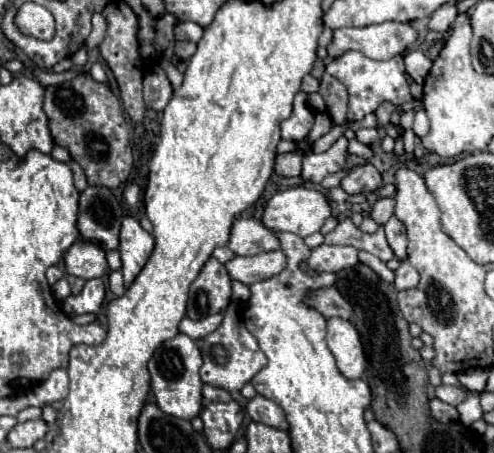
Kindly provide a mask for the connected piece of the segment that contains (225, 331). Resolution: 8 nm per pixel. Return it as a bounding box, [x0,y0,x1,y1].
[199,303,267,391]

